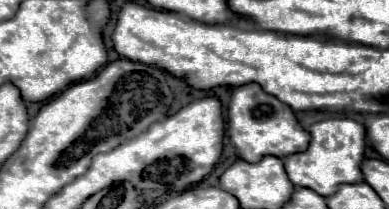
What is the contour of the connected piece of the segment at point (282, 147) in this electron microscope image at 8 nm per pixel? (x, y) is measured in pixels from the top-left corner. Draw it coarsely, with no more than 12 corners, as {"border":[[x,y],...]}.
{"border":[[257,83],[227,105],[241,159],[305,151],[295,111]]}

